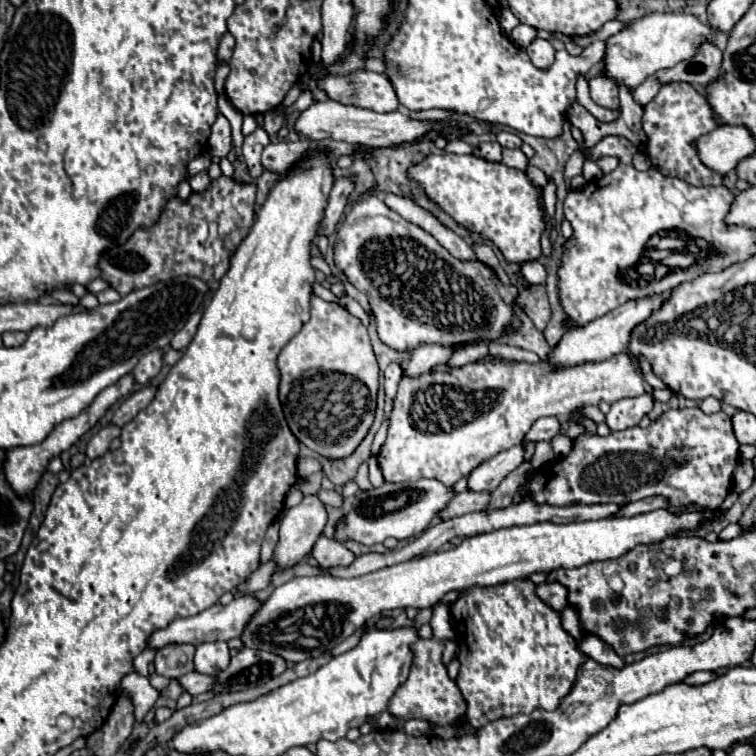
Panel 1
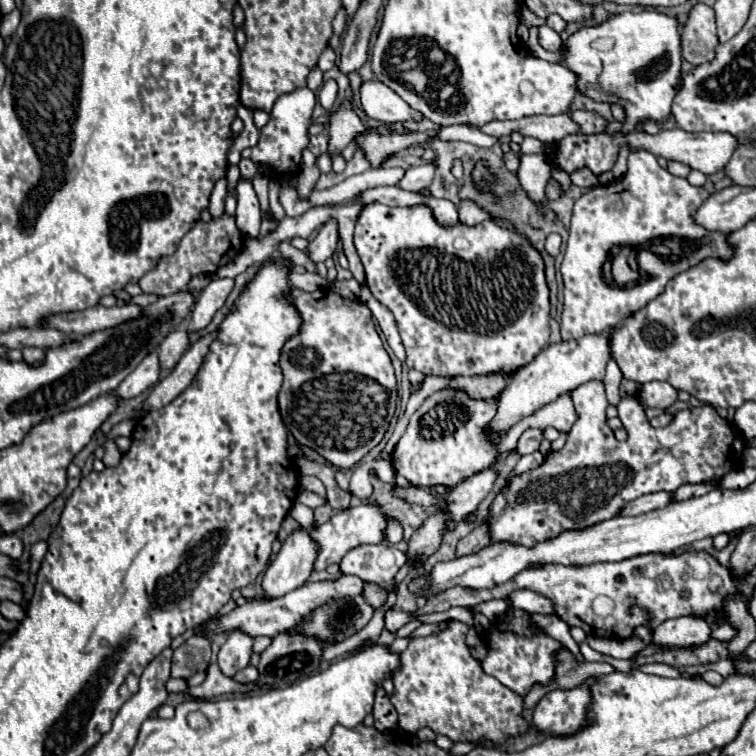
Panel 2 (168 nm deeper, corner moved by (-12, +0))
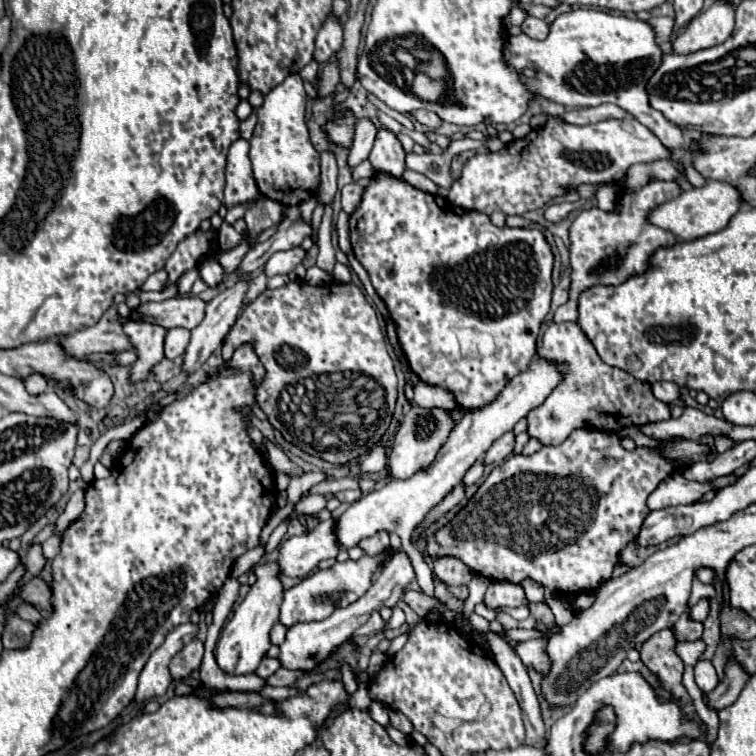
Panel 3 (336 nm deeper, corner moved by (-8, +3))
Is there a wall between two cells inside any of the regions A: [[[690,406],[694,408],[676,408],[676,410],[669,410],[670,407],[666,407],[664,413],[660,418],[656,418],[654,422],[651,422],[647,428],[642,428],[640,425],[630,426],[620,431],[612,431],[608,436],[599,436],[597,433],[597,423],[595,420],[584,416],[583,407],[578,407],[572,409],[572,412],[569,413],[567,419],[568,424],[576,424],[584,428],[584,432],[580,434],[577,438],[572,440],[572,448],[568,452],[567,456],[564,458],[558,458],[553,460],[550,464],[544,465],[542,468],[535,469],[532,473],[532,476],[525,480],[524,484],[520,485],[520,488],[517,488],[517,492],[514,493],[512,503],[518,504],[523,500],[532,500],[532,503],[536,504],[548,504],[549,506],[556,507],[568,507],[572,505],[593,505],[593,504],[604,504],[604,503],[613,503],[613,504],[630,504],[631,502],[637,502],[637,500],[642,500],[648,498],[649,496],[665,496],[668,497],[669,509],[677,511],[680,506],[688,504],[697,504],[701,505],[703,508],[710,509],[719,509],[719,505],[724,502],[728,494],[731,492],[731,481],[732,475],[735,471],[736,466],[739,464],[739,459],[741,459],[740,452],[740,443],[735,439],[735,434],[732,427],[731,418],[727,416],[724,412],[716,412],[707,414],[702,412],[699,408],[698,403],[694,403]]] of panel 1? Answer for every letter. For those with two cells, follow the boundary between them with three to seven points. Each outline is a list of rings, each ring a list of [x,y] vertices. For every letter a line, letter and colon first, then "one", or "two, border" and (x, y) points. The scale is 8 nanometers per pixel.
A: one

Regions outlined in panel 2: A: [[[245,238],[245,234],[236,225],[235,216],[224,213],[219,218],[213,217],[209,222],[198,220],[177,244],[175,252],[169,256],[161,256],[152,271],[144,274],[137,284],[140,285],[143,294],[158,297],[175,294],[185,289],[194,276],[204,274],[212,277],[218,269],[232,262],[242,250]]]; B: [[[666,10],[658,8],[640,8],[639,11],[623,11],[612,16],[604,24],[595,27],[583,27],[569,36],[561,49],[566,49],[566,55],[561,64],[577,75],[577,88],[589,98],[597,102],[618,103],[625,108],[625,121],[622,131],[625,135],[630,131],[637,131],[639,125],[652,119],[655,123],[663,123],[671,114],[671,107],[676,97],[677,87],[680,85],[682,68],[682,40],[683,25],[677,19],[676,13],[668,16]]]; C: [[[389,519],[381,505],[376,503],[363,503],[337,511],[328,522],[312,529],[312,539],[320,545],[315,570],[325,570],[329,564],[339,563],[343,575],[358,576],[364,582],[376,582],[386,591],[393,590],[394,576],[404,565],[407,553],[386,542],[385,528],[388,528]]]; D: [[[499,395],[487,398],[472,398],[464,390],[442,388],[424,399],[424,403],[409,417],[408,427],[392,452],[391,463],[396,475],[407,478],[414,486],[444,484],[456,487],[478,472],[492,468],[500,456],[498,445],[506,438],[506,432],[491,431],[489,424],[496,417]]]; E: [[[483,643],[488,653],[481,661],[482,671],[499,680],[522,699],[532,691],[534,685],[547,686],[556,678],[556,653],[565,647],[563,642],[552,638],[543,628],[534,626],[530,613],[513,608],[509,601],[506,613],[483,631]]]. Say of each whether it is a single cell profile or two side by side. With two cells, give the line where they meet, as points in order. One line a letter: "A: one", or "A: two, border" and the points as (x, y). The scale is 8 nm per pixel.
A: one
B: one
C: two, border (385, 542), (352, 547), (339, 562)
D: one
E: one

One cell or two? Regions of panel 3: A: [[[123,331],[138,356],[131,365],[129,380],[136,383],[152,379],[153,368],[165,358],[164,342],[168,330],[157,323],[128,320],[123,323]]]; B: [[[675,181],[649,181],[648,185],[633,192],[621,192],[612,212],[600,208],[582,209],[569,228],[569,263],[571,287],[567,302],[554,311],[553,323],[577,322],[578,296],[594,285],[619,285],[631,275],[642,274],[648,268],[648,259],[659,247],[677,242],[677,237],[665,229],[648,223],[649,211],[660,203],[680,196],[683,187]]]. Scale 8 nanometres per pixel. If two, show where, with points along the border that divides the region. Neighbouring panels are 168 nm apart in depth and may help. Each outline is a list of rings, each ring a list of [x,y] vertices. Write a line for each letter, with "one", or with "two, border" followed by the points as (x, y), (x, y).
A: one
B: one

